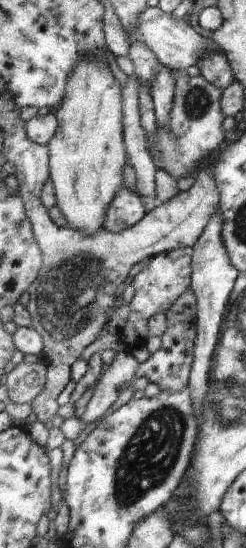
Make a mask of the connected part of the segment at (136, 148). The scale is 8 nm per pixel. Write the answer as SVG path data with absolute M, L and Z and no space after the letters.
M128 76L128 84L121 90L123 102L124 142L127 162L136 173L136 193L140 197L145 214L154 210L159 204L155 191L155 174L157 168L147 147L145 130L141 123L138 80Z

